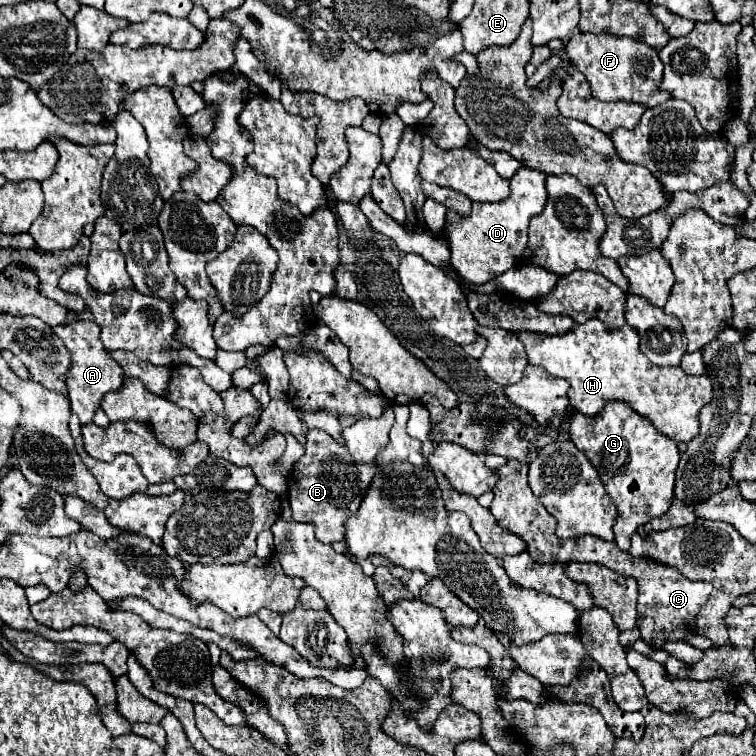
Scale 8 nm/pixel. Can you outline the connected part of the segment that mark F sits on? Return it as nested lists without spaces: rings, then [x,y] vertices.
[[[574,33],[566,43],[570,63],[586,77],[590,91],[600,101],[628,101],[652,109],[670,99],[670,93],[660,89],[662,61],[654,47],[648,47],[630,37]]]

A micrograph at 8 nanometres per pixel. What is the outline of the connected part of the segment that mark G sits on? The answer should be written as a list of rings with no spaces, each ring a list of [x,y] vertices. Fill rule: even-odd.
[[[610,401],[604,407],[604,413],[596,417],[586,417],[576,411],[570,421],[570,439],[586,453],[588,461],[596,467],[606,493],[612,497],[618,509],[614,523],[616,545],[622,551],[628,551],[632,533],[654,517],[664,515],[672,505],[672,489],[680,461],[676,443],[670,437],[660,435],[646,417],[640,417],[622,401]]]

